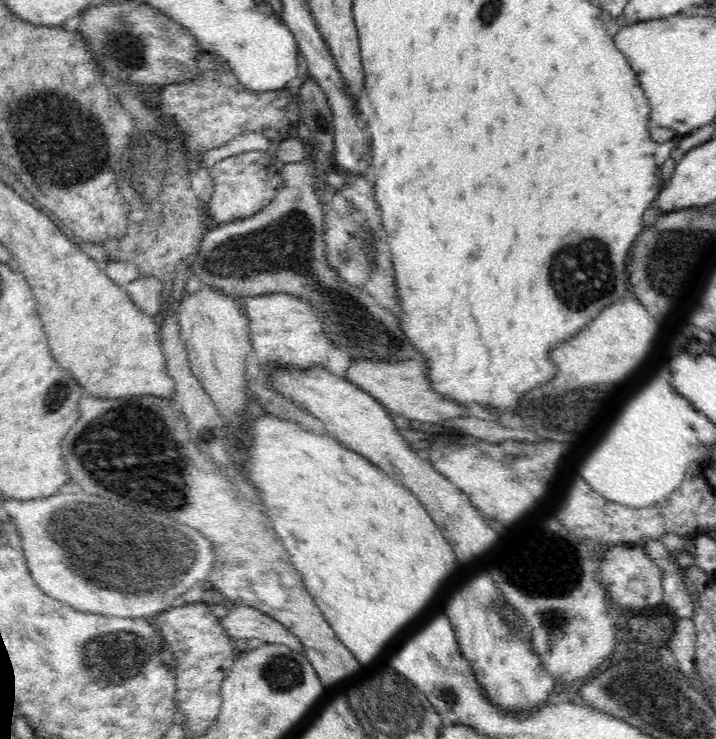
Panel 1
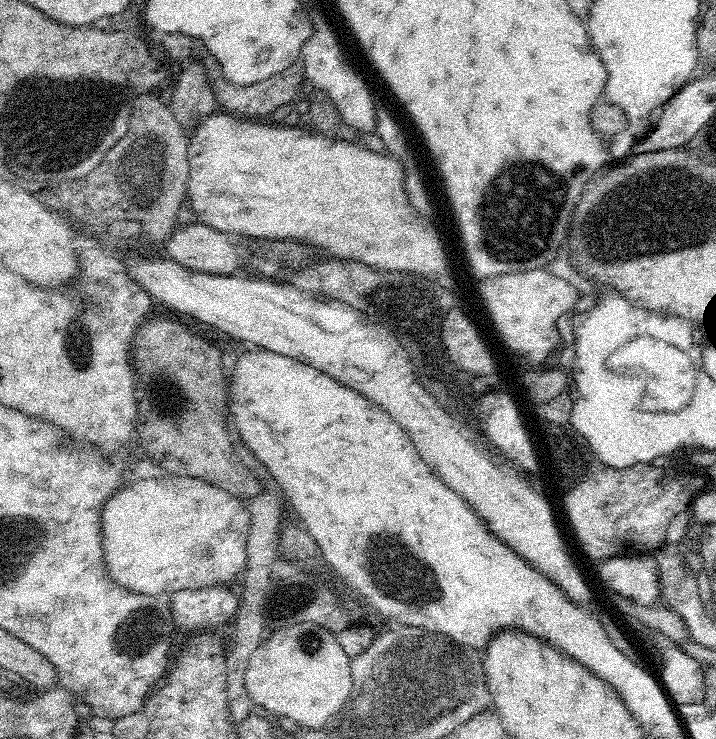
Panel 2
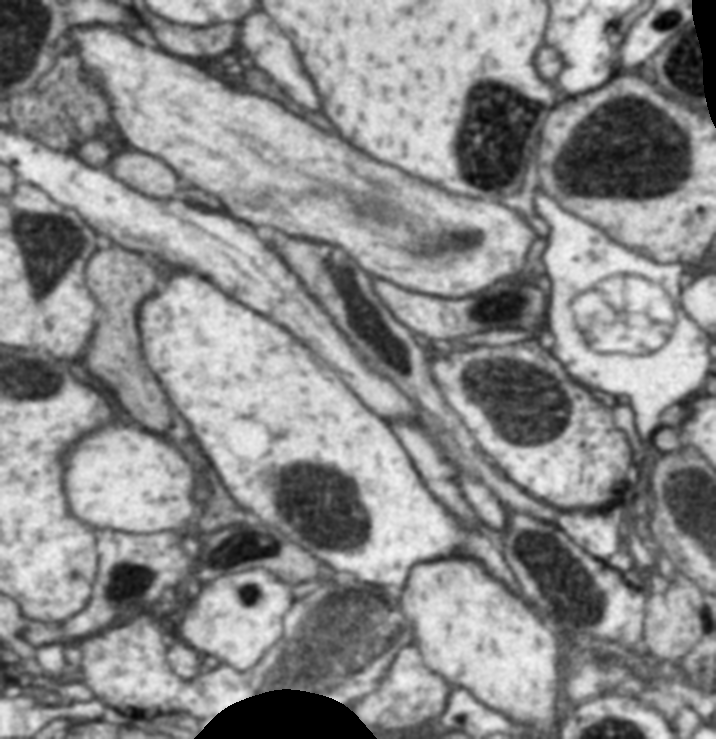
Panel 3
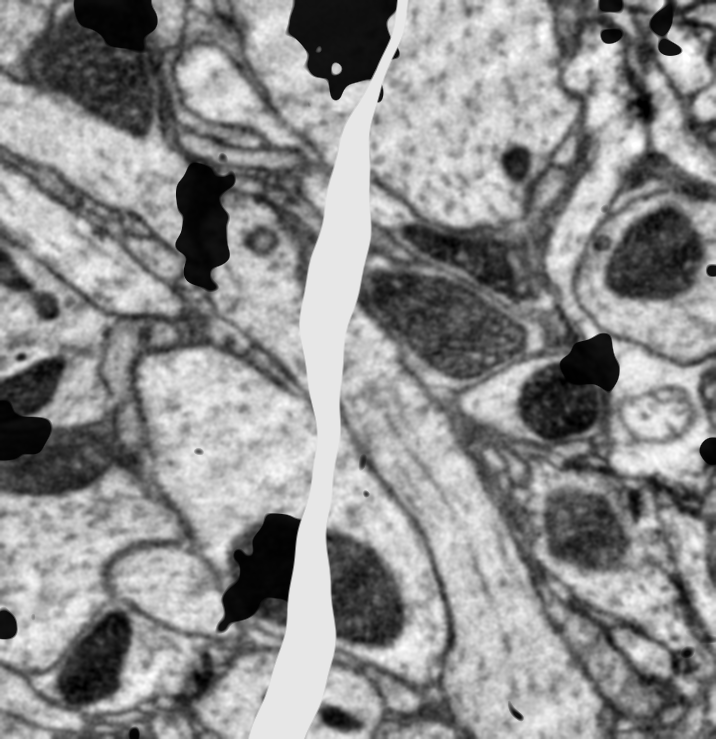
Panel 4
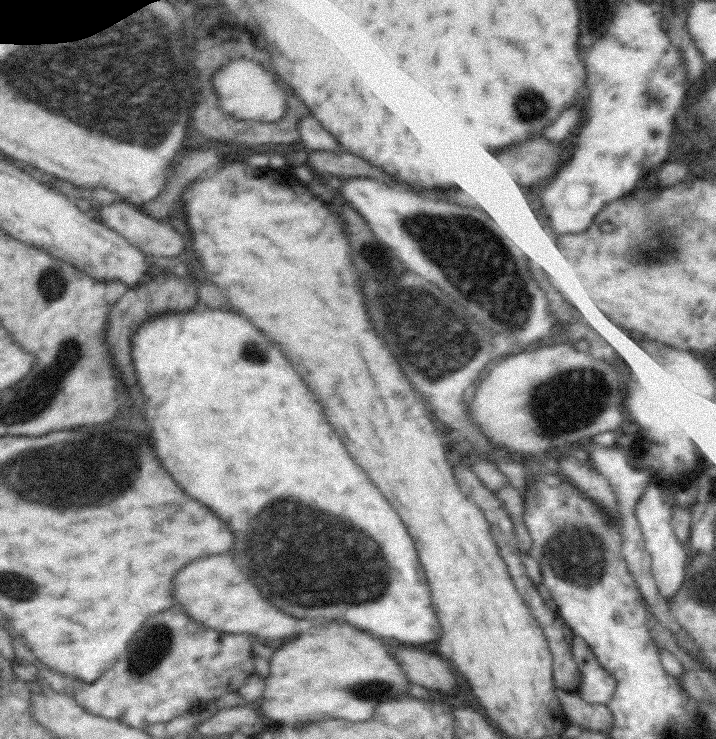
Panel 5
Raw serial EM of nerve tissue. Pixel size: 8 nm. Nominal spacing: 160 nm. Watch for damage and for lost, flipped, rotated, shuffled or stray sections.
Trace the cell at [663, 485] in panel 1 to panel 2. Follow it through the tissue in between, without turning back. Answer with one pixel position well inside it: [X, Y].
[638, 371]

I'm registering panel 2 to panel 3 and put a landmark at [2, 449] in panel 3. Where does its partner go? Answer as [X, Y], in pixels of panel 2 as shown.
[63, 516]

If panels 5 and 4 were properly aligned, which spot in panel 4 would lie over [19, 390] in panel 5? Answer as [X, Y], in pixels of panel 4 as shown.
[15, 387]

